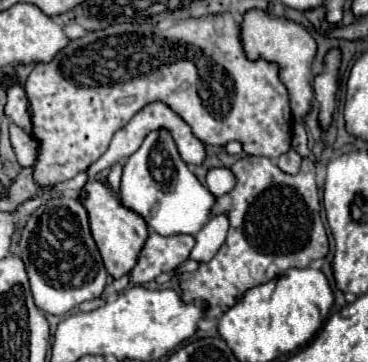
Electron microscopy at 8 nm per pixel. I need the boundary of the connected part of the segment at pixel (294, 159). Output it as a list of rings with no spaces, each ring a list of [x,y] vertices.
[[[286,151],[284,155],[280,155],[280,157],[276,159],[276,165],[278,165],[284,173],[294,175],[294,173],[300,169],[300,161],[302,161],[302,157],[300,157],[296,151]]]

